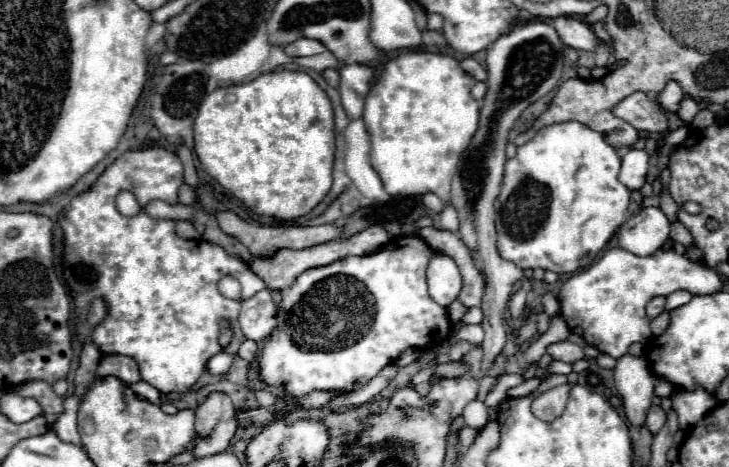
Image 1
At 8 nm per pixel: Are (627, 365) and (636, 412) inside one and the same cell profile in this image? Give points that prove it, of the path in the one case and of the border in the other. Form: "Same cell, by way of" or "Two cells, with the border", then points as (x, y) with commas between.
Same cell, by way of (644, 390)

